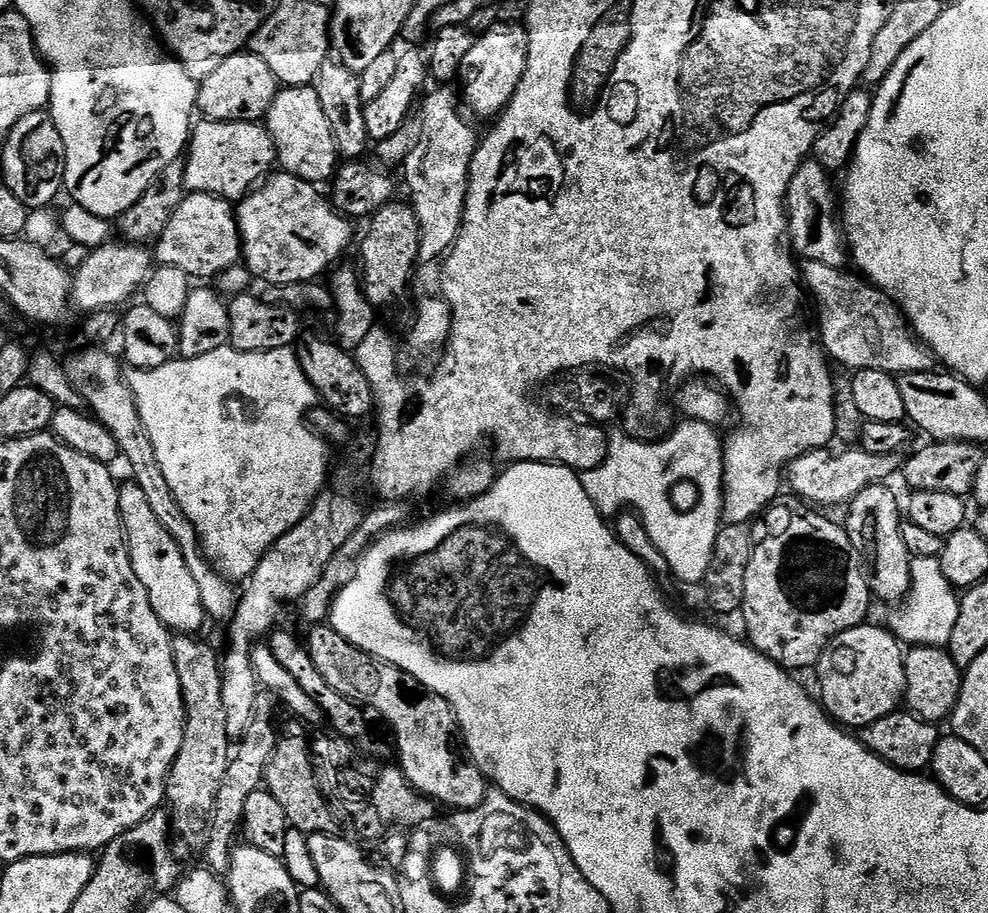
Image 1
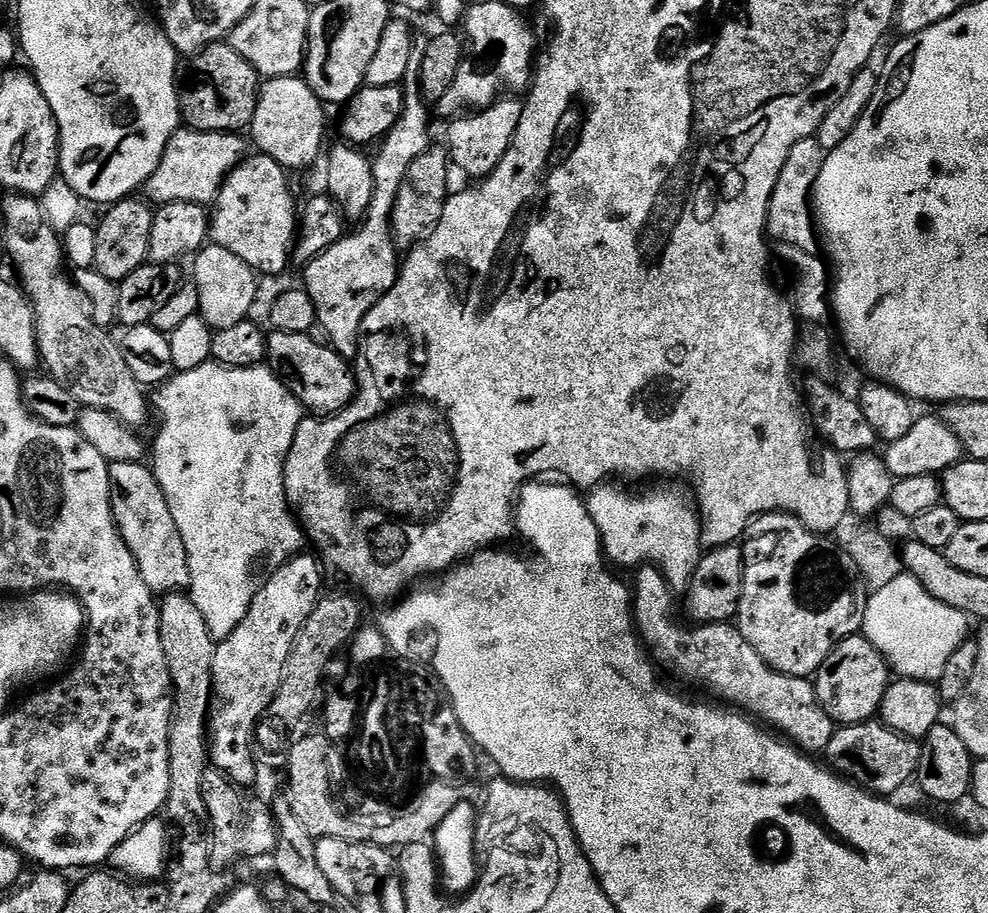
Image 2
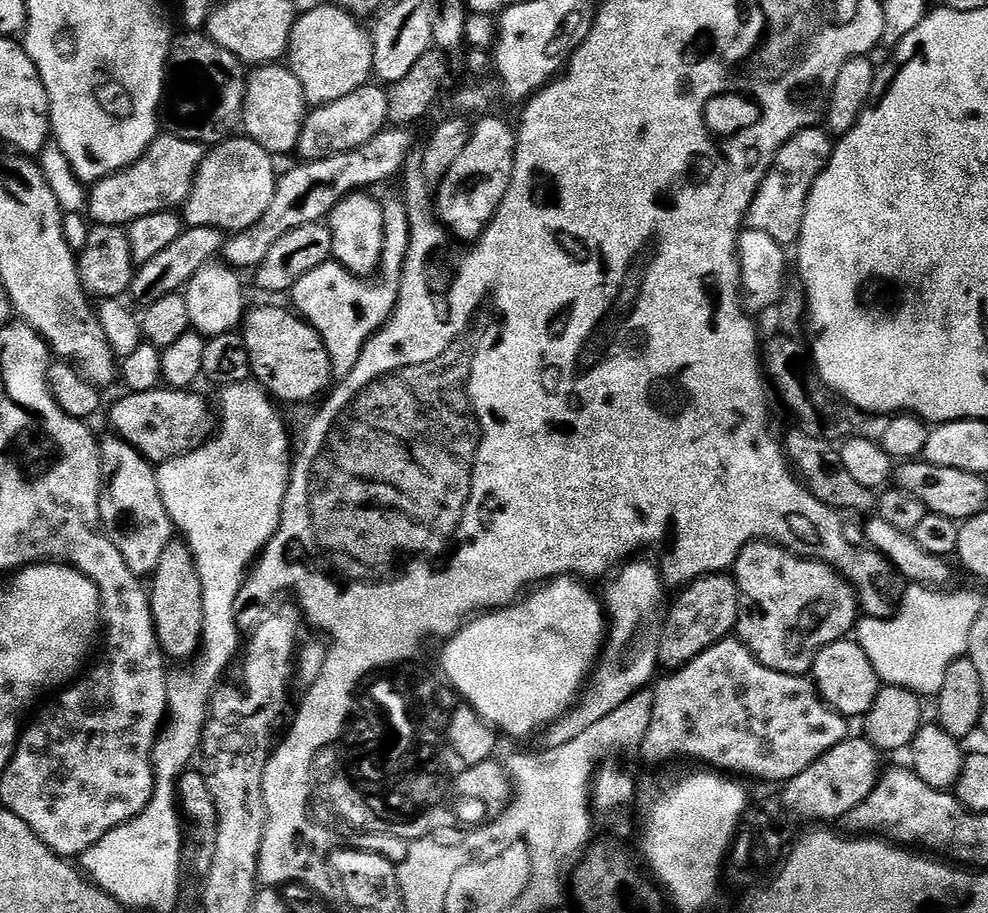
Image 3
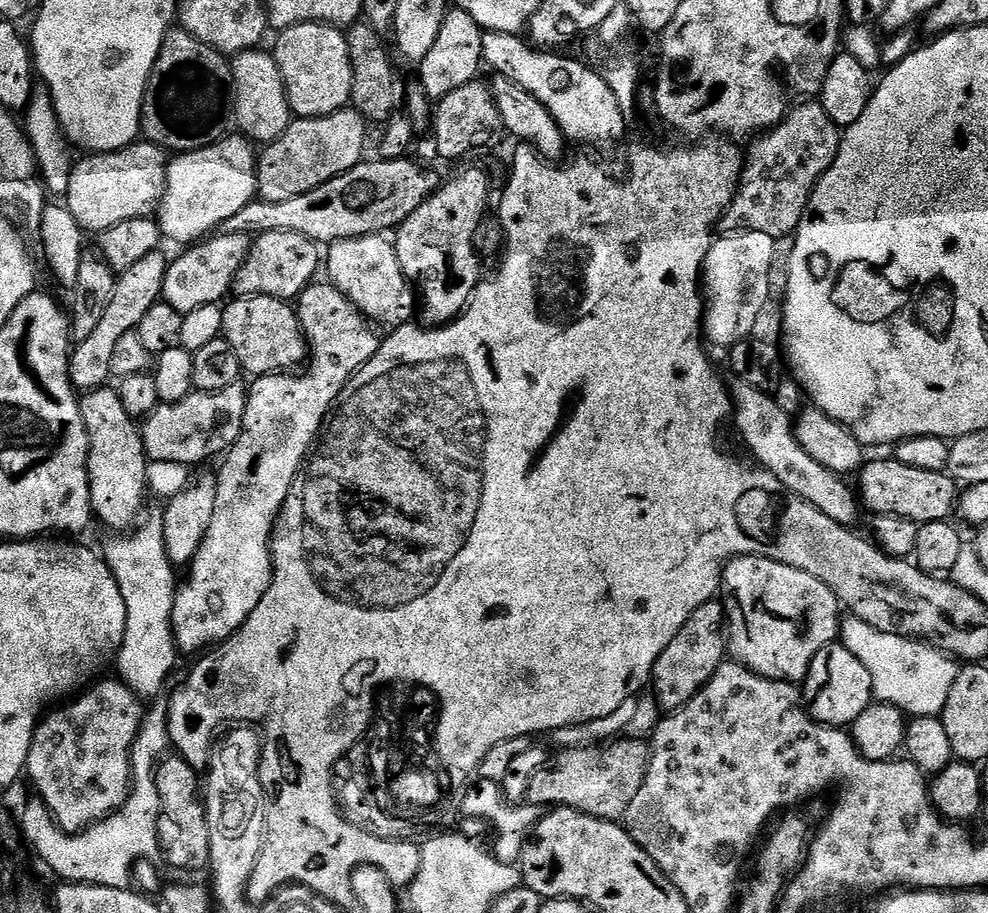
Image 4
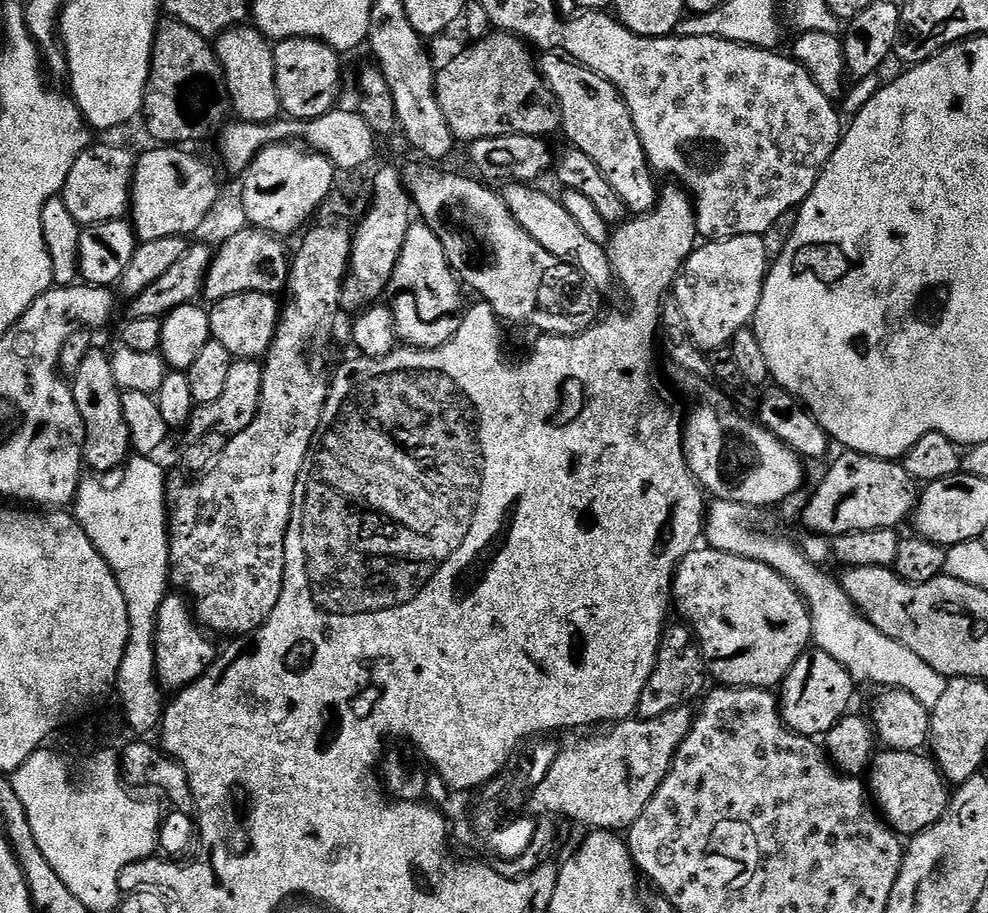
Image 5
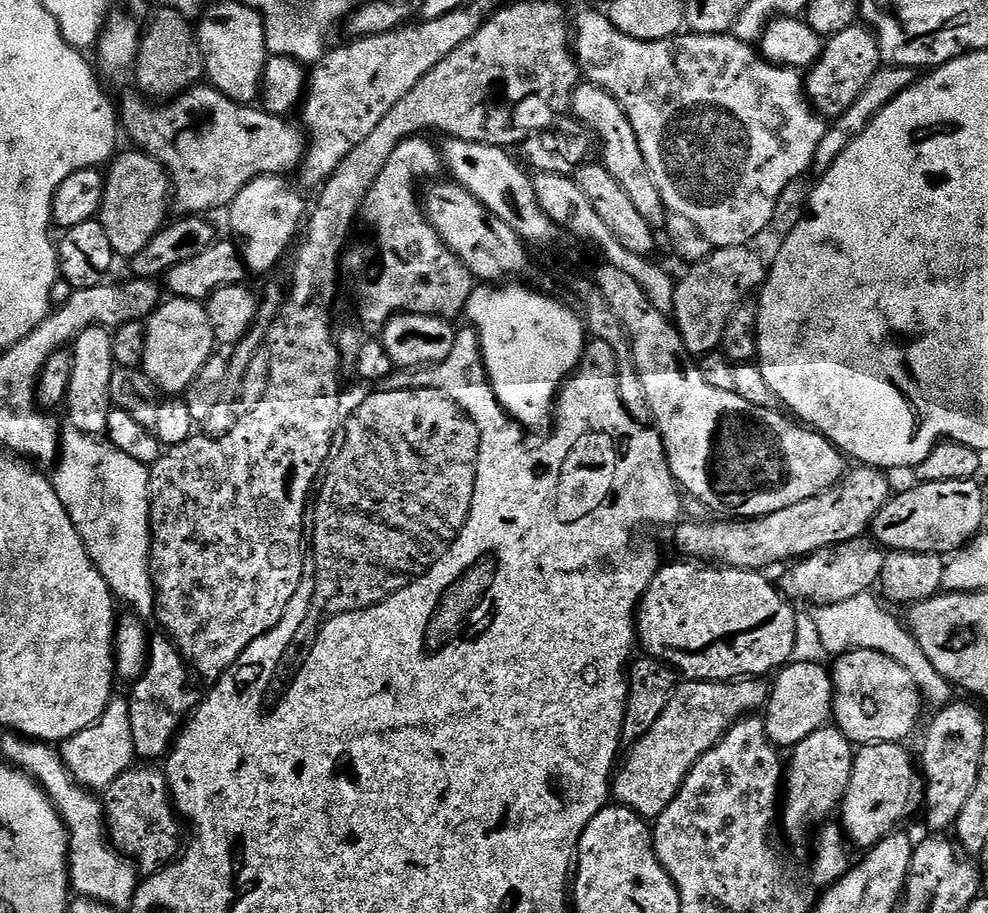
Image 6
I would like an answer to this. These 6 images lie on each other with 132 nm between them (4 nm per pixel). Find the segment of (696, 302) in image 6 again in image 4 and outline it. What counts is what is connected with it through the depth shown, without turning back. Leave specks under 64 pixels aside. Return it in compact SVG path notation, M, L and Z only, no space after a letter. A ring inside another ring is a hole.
M732 230L724 235L728 236L721 240L720 237L713 239L702 269L702 332L709 345L717 344L721 350L727 350L738 341L749 339L753 335L752 327L755 326L760 311L769 303L767 278L776 242L770 234L747 230Z

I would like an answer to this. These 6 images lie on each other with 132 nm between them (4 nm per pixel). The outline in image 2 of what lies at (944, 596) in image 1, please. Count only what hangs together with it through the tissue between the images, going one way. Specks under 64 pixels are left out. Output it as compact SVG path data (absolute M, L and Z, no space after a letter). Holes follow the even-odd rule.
M901 574L887 583L882 590L869 595L862 634L874 645L888 662L888 667L897 677L906 680L939 681L950 654L969 639L969 617L938 602L918 582L918 578Z

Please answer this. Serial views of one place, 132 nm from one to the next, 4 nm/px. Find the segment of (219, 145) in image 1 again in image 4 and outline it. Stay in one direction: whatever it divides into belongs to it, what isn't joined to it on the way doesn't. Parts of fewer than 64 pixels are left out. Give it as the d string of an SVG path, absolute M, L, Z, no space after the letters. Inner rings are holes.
M133 142L117 152L98 152L85 157L85 160L75 161L66 195L66 207L85 233L99 234L110 230L110 226L118 226L118 222L130 222L130 218L152 216L159 209L160 199L166 190L168 173L169 157L165 149L159 148L157 144Z

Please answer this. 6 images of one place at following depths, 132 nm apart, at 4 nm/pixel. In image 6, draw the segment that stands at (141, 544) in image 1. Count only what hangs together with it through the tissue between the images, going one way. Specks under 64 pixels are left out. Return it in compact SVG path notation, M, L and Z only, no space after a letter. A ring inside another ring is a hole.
M87 328L70 345L72 369L66 409L71 427L91 436L103 437L108 430L108 415L114 407L110 398L110 378L118 366L114 358L112 332L107 328Z

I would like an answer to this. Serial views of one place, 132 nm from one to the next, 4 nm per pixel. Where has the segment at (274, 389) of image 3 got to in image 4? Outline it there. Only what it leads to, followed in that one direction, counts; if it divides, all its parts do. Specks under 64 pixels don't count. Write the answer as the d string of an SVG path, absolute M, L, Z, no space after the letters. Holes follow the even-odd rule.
M241 296L232 298L223 305L224 313L222 314L222 338L226 342L230 342L230 346L234 346L234 354L238 354L238 362L241 369L245 373L249 372L249 377L271 376L273 374L283 373L285 370L292 370L295 364L303 365L308 355L308 341L304 339L304 329L300 326L300 319L296 317L295 307L287 300L279 300L278 298L270 298L269 296Z

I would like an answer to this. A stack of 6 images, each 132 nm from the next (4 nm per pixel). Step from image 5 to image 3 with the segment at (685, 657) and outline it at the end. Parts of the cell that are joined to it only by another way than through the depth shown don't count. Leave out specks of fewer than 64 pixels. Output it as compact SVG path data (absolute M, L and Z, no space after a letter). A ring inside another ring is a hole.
M728 574L704 576L687 585L668 612L664 633L658 636L656 649L660 659L659 667L675 670L694 662L698 654L710 650L719 640L729 639L740 620L740 591L735 579Z

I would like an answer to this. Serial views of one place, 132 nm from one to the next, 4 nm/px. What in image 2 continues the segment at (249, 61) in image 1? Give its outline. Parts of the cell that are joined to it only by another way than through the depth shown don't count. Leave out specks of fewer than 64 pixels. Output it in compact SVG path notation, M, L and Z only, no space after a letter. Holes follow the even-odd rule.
M226 42L211 44L187 57L179 73L176 92L180 95L180 119L199 132L243 133L251 129L262 78Z

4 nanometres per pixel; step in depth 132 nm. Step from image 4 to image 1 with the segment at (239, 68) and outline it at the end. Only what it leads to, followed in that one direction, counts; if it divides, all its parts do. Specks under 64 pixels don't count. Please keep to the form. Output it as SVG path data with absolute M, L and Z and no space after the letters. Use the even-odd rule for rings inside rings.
M281 87L268 111L266 127L272 135L276 158L283 171L317 186L323 185L323 180L328 182L335 177L338 167L336 143L315 87Z

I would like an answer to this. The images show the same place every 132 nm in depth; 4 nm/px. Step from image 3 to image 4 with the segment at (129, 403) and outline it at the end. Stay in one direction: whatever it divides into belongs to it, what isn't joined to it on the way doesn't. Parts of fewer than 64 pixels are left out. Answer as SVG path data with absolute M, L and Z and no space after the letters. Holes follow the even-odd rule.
M243 383L226 386L217 392L192 391L182 402L157 404L155 410L143 417L140 436L149 461L174 462L195 466L203 460L223 457L244 429L247 387Z

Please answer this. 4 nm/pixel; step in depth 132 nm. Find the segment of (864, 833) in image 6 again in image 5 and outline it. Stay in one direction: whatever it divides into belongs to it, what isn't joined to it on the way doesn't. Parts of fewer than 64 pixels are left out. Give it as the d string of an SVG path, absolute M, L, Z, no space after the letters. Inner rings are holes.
M881 751L870 765L871 776L871 799L884 823L901 837L911 838L934 826L934 822L938 822L938 818L942 818L942 814L948 809L950 785L936 767L935 759L923 751Z

